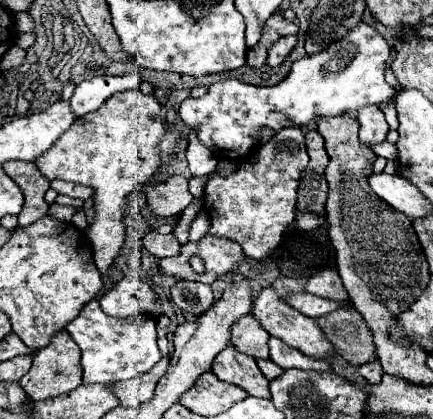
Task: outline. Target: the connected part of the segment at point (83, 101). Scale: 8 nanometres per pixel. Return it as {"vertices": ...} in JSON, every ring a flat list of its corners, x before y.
{"vertices":[[122,75,122,77,92,77,88,81,78,83,70,105,72,111,82,117,90,111,100,109,112,95,128,89,138,89,140,77,138,75]]}

